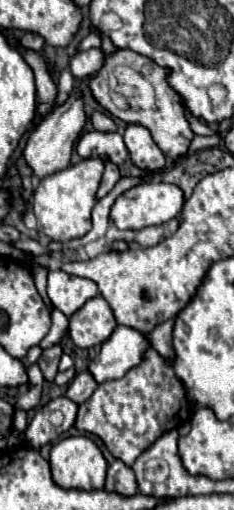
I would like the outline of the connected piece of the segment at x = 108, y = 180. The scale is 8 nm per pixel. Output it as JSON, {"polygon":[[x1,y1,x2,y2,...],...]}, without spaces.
{"polygon":[[105,161,105,171,103,171,103,179,101,179,101,185,99,185,99,191,97,191,97,199,105,197,113,187,115,183,121,179,119,175,119,167,111,161]]}

